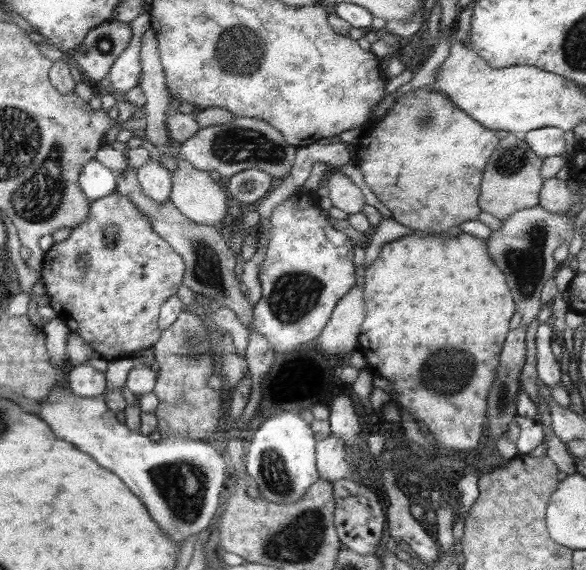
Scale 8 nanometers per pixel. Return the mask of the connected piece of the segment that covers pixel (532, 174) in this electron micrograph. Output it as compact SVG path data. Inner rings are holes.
M513 134L500 139L481 180L478 201L480 210L504 222L516 211L538 206L544 181L541 175L542 165L543 159L535 155L526 140L519 139Z

